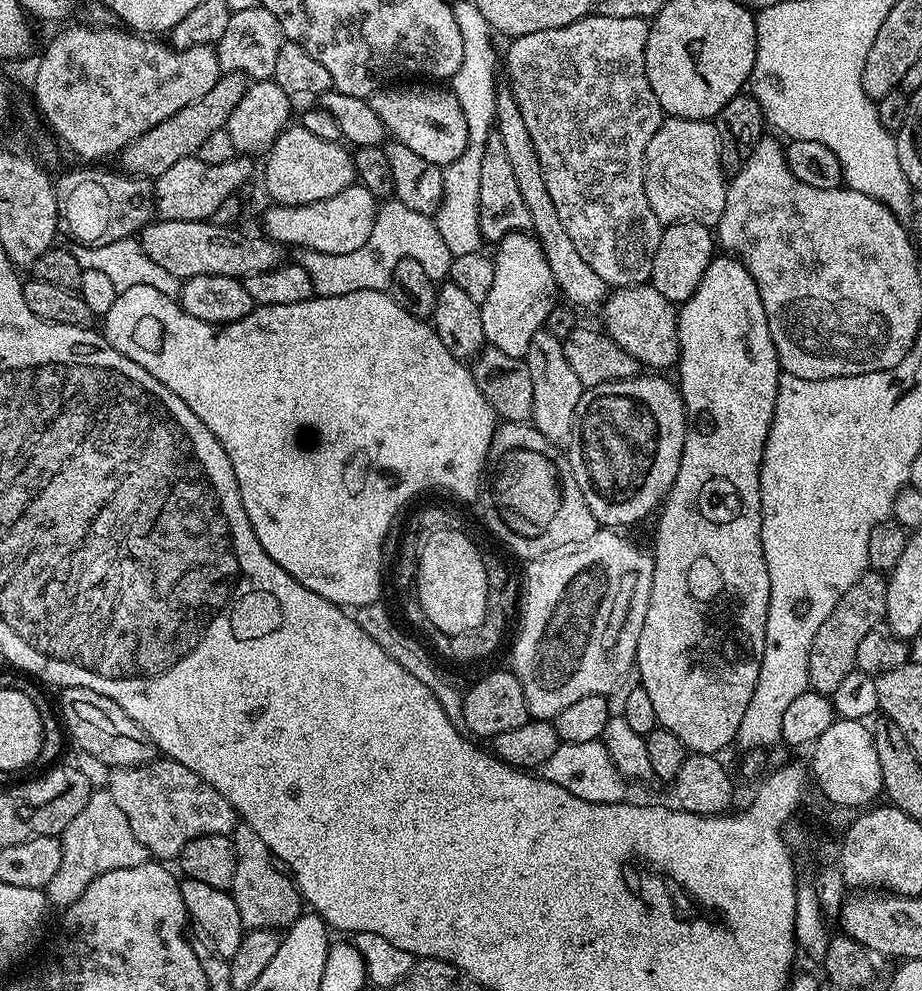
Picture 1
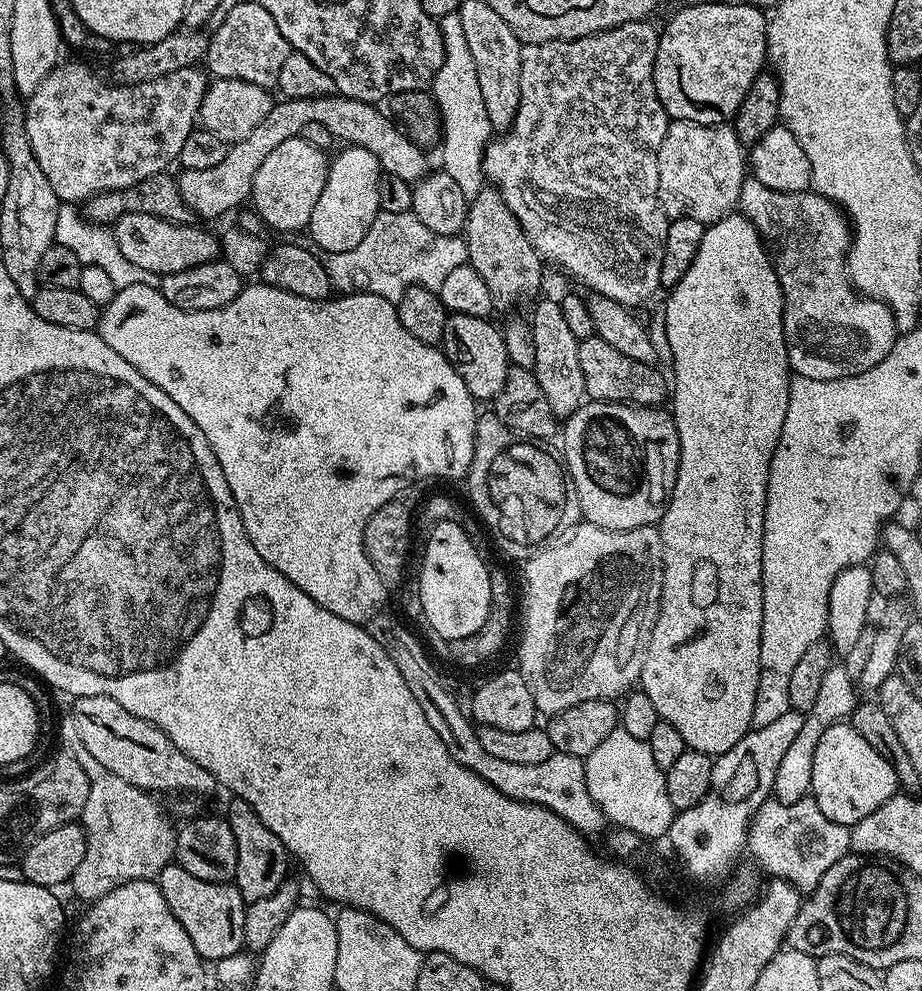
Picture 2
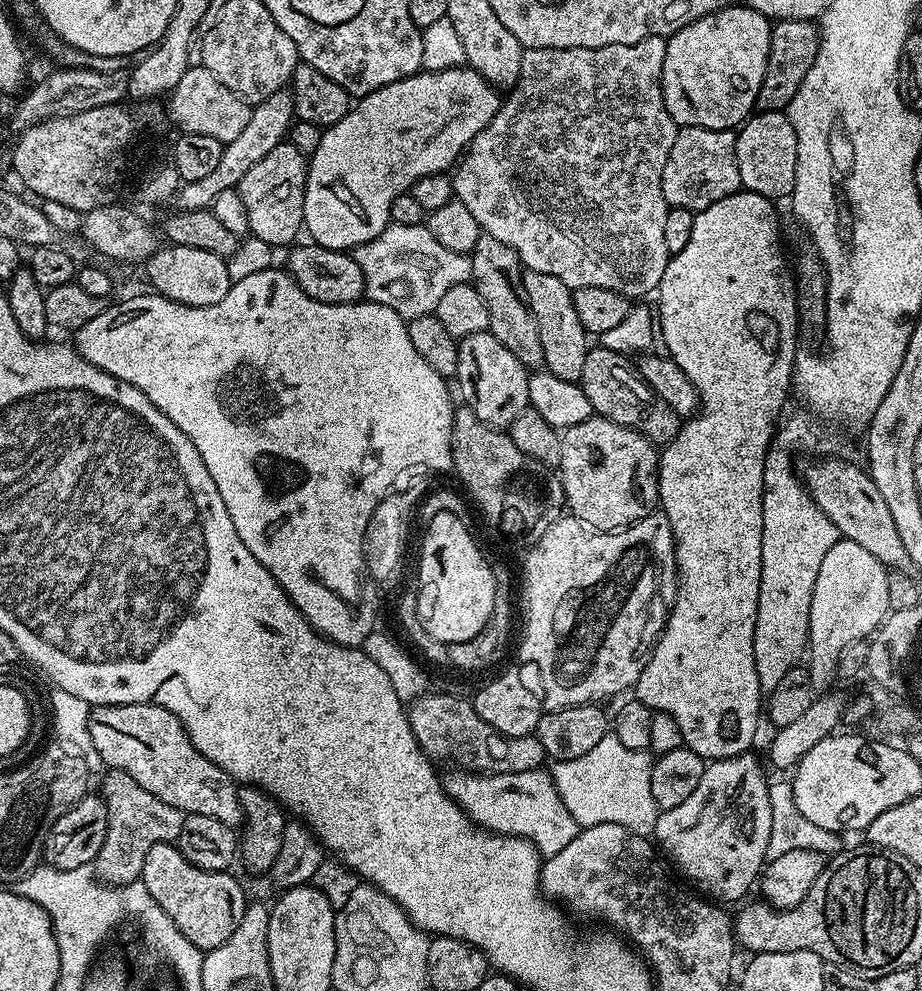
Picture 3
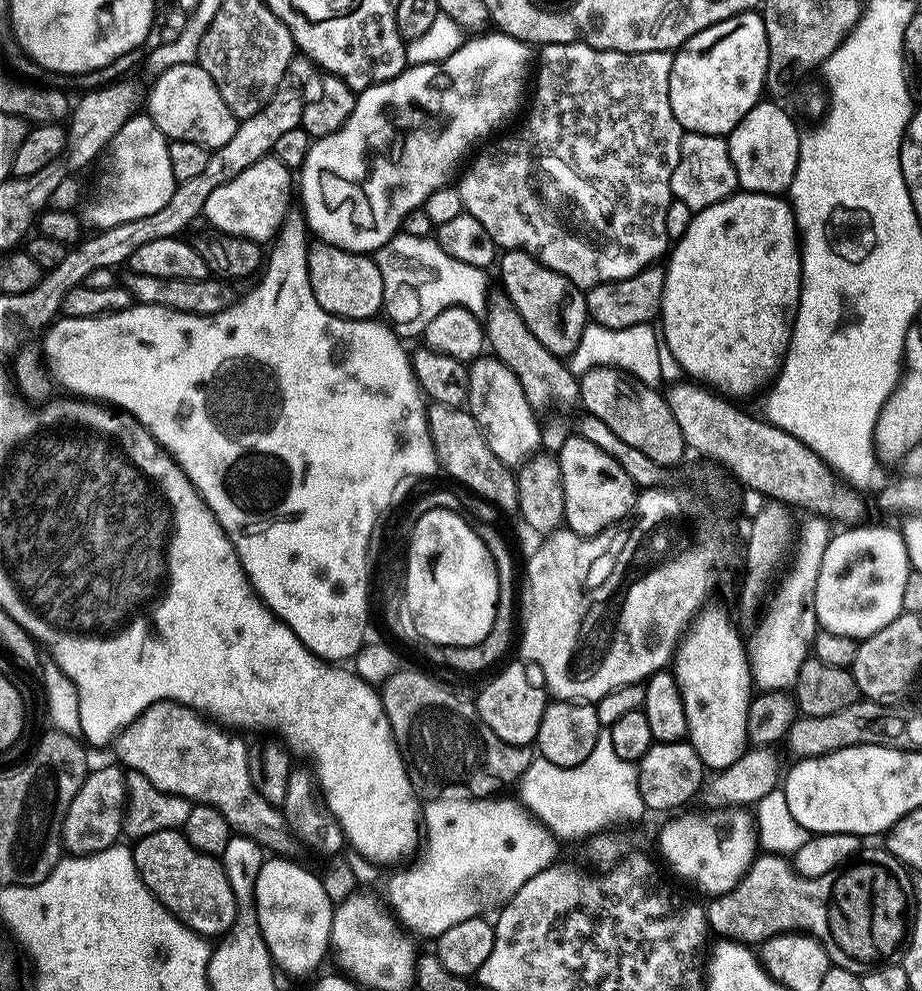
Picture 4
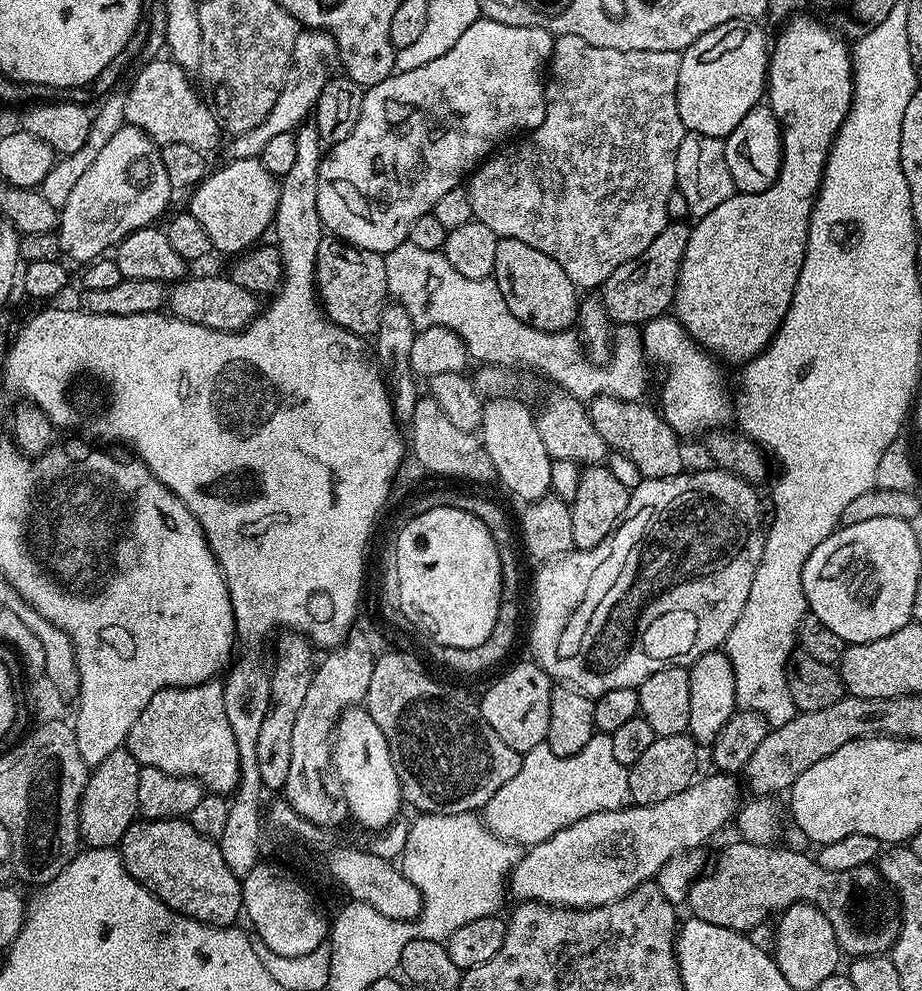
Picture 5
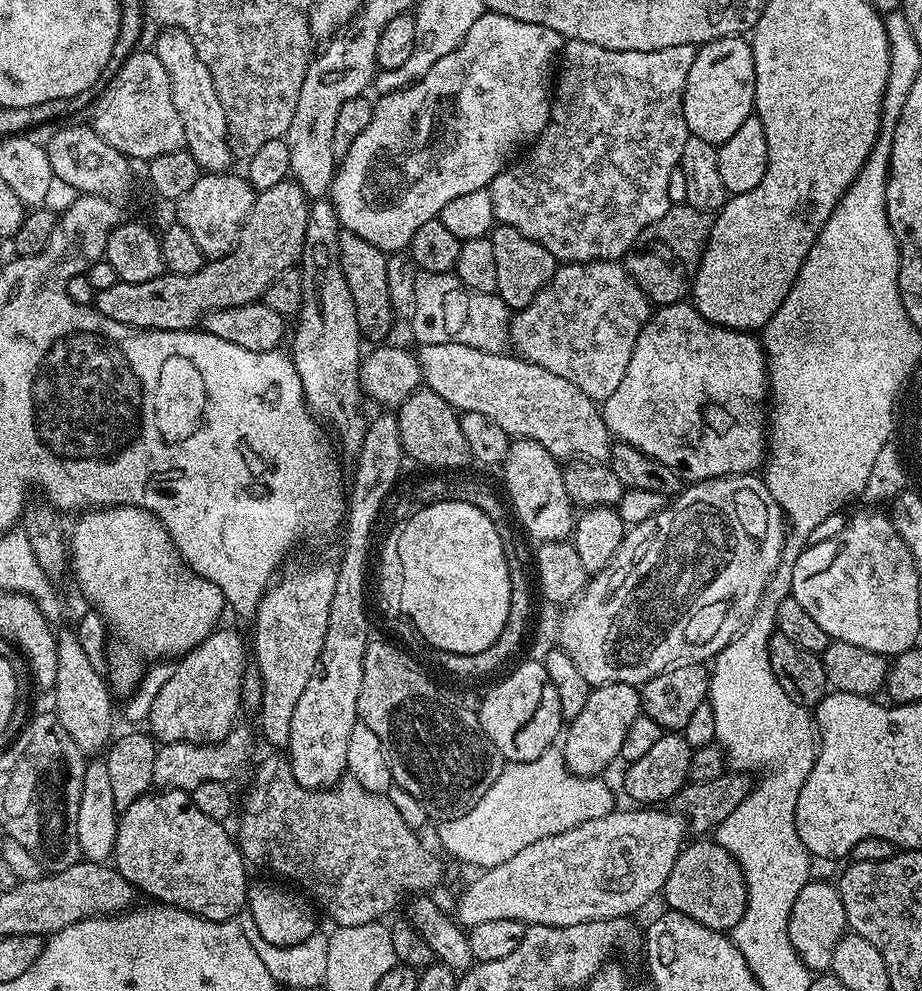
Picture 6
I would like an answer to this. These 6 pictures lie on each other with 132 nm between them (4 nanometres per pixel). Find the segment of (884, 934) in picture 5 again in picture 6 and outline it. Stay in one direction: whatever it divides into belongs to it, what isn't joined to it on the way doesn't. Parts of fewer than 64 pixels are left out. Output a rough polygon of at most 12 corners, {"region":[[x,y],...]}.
{"region":[[712,838],[685,843],[664,883],[674,912],[731,933],[744,872]]}

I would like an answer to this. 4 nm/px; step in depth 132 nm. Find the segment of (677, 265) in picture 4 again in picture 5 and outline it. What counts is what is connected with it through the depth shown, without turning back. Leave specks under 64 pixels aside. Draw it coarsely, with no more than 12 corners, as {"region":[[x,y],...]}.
{"region":[[793,15],[770,48],[778,178],[691,225],[674,315],[743,365],[798,286],[852,53]]}

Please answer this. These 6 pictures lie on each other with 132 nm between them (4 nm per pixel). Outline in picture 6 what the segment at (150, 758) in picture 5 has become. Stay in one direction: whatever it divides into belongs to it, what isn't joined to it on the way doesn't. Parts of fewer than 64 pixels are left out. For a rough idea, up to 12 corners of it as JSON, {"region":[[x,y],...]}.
{"region":[[223,628],[179,659],[146,724],[216,744],[242,712],[246,640]]}

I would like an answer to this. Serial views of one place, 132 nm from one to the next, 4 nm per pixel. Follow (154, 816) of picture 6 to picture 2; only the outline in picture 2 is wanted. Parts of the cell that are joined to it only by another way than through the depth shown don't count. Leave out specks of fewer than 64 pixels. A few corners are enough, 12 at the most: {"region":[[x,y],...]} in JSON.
{"region":[[175,862],[160,871],[166,906],[201,960],[245,951],[235,883]]}

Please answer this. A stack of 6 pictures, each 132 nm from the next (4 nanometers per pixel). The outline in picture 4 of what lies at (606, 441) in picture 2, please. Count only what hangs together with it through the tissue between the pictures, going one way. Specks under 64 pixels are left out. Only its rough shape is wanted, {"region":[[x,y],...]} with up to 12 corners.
{"region":[[568,434],[564,524],[596,536],[632,515],[638,488],[613,453]]}

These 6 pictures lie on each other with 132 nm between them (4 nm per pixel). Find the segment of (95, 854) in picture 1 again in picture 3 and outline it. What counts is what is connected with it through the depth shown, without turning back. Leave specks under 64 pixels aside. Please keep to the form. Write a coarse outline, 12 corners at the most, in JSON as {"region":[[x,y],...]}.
{"region":[[105,771],[106,842],[94,872],[140,878],[146,854],[179,841],[185,813]]}

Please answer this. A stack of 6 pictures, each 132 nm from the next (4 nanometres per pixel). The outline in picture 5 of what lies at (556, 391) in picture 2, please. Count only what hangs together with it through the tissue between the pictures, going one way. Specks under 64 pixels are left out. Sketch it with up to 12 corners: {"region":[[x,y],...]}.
{"region":[[498,239],[494,279],[510,314],[543,332],[577,323],[566,270]]}

